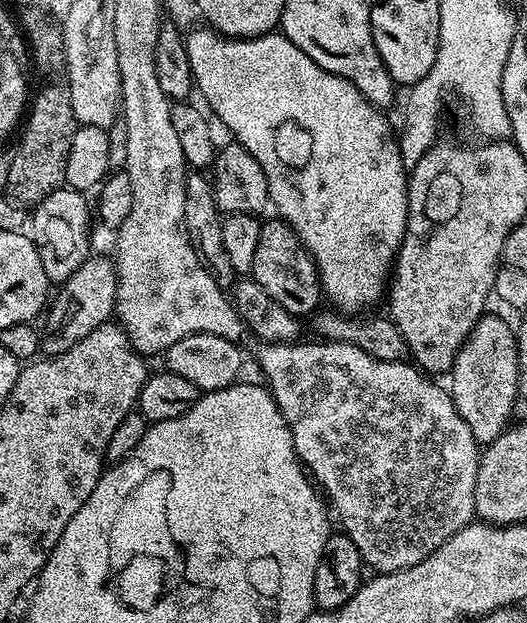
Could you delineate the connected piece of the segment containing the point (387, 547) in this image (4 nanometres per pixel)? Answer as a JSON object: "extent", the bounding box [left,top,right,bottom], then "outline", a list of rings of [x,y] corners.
{"extent":[259,341,481,573],"outline":[[[340,341],[315,343],[319,345],[303,344],[263,343],[260,344],[259,349],[259,365],[263,368],[264,375],[267,376],[266,388],[283,413],[285,423],[293,435],[295,454],[309,470],[310,476],[321,486],[322,492],[326,494],[329,501],[329,496],[331,496],[330,504],[333,506],[334,516],[336,513],[340,523],[343,524],[340,525],[342,532],[346,533],[349,539],[353,539],[353,543],[357,543],[357,551],[370,568],[372,565],[379,573],[392,573],[421,563],[421,559],[433,555],[433,551],[437,551],[437,547],[441,547],[441,543],[445,543],[445,539],[457,535],[457,531],[461,531],[466,525],[470,525],[476,520],[475,484],[477,483],[481,446],[478,441],[473,439],[473,431],[469,431],[469,423],[465,423],[465,419],[461,419],[450,392],[444,386],[442,389],[441,386],[434,385],[431,382],[434,380],[420,372],[414,364],[402,361],[378,361],[373,359],[373,355],[365,355],[365,351]]]}

